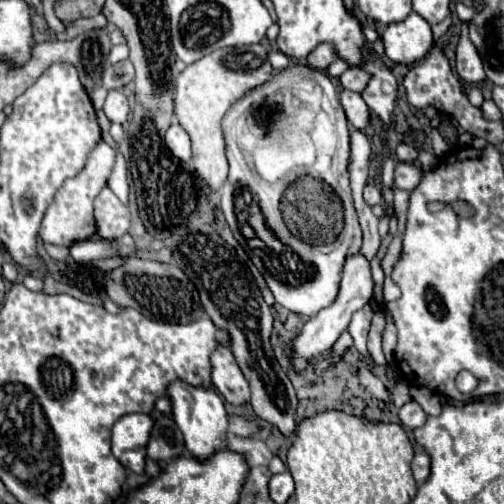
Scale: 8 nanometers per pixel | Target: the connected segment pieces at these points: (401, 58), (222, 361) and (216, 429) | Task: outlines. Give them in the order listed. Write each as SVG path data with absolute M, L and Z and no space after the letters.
M411 12L405 20L389 24L381 36L385 44L385 54L399 64L413 64L421 60L431 44L431 26L417 12Z
M217 344L211 354L211 382L233 404L249 402L249 384L239 370L231 350L225 344Z
M173 380L167 386L167 398L171 400L171 414L179 430L185 436L187 450L197 458L209 458L213 452L227 446L227 412L217 392L207 386L191 386L183 380Z

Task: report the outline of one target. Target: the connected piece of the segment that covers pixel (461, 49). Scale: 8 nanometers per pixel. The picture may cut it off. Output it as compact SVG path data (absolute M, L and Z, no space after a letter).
M468 22L461 24L461 36L459 36L459 44L457 44L455 54L457 54L455 70L463 82L477 84L477 82L485 80L483 62L477 54L477 48L473 46L473 42L469 42Z

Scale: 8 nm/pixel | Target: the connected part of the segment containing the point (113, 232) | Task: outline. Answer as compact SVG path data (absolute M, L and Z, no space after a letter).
M103 188L95 200L95 226L101 238L121 238L131 224L129 208L109 190Z

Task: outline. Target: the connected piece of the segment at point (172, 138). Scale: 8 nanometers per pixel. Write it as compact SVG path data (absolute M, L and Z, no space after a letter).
M173 122L165 134L165 144L169 146L169 150L181 158L183 162L191 160L191 140L189 140L189 134L177 124Z

